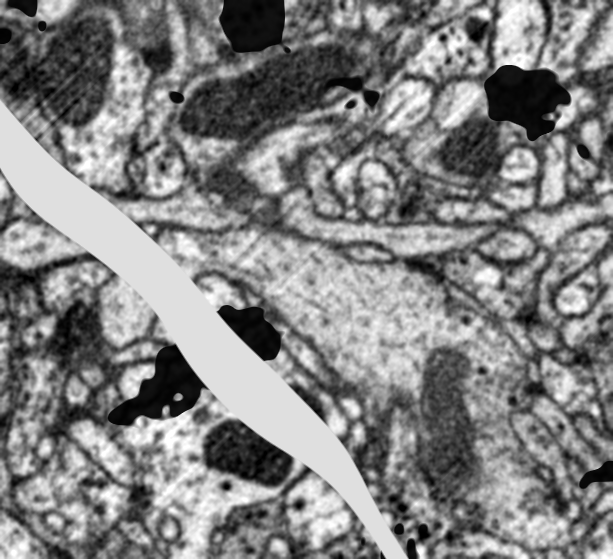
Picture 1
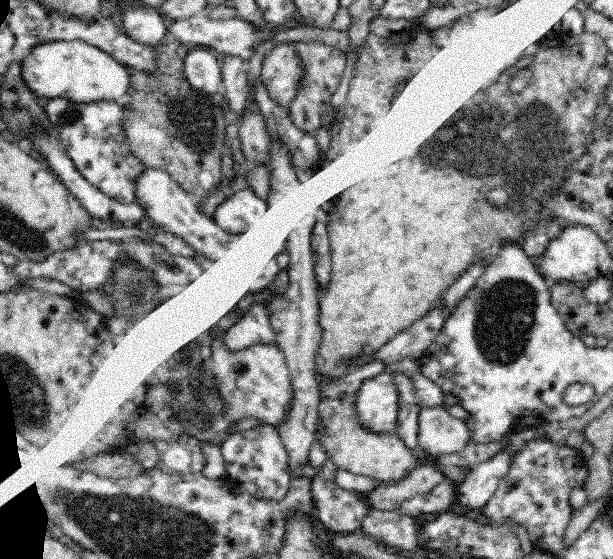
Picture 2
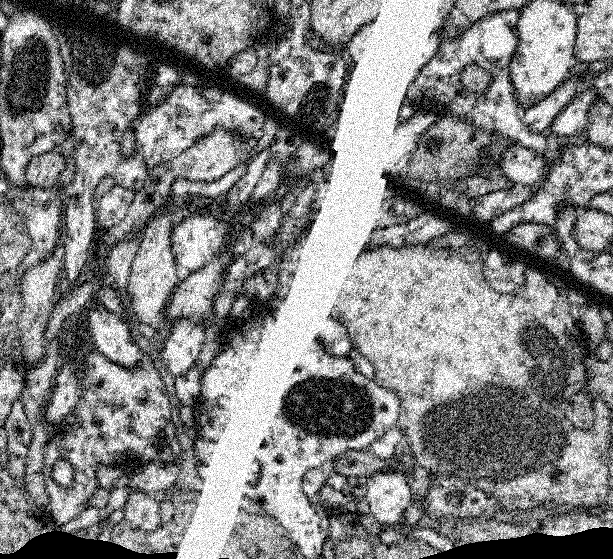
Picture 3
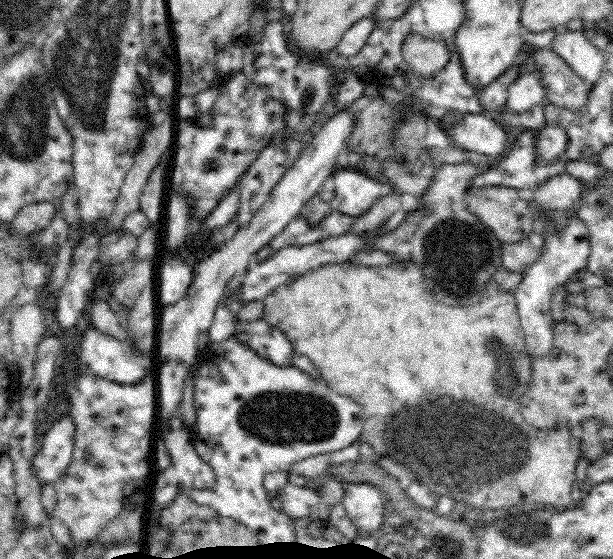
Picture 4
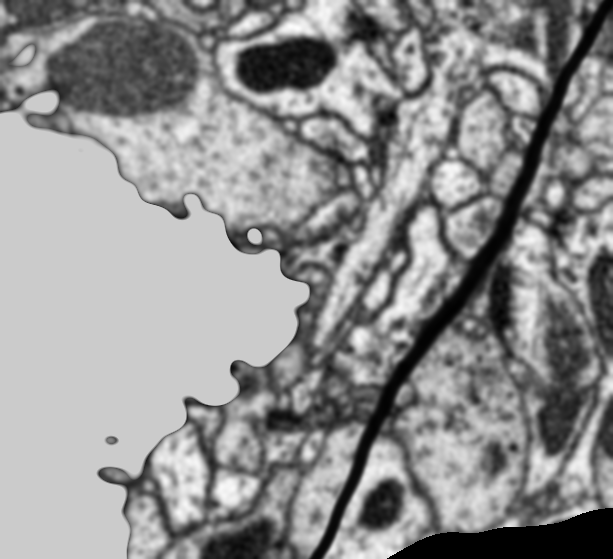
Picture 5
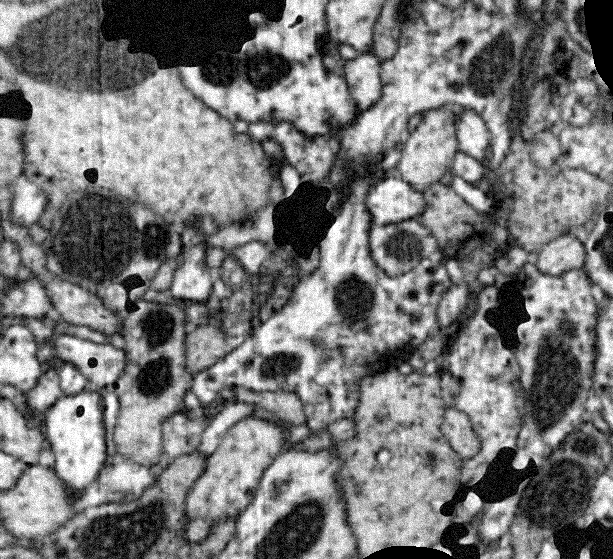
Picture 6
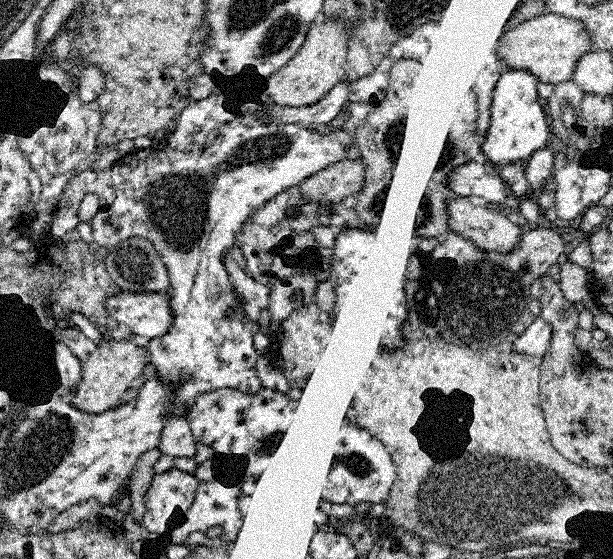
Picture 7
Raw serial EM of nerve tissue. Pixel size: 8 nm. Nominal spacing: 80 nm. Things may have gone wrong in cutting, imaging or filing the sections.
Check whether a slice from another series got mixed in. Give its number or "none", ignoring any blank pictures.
none

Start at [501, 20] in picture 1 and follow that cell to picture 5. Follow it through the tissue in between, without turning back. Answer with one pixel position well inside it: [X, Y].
[178, 465]

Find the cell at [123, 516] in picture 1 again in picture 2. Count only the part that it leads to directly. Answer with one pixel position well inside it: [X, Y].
[542, 474]

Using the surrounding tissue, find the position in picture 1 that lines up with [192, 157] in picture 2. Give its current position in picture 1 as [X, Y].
[434, 148]

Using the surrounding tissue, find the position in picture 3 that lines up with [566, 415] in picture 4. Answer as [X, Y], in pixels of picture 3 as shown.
[610, 411]

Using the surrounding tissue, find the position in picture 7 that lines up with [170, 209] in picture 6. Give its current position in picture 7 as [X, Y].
[411, 330]

